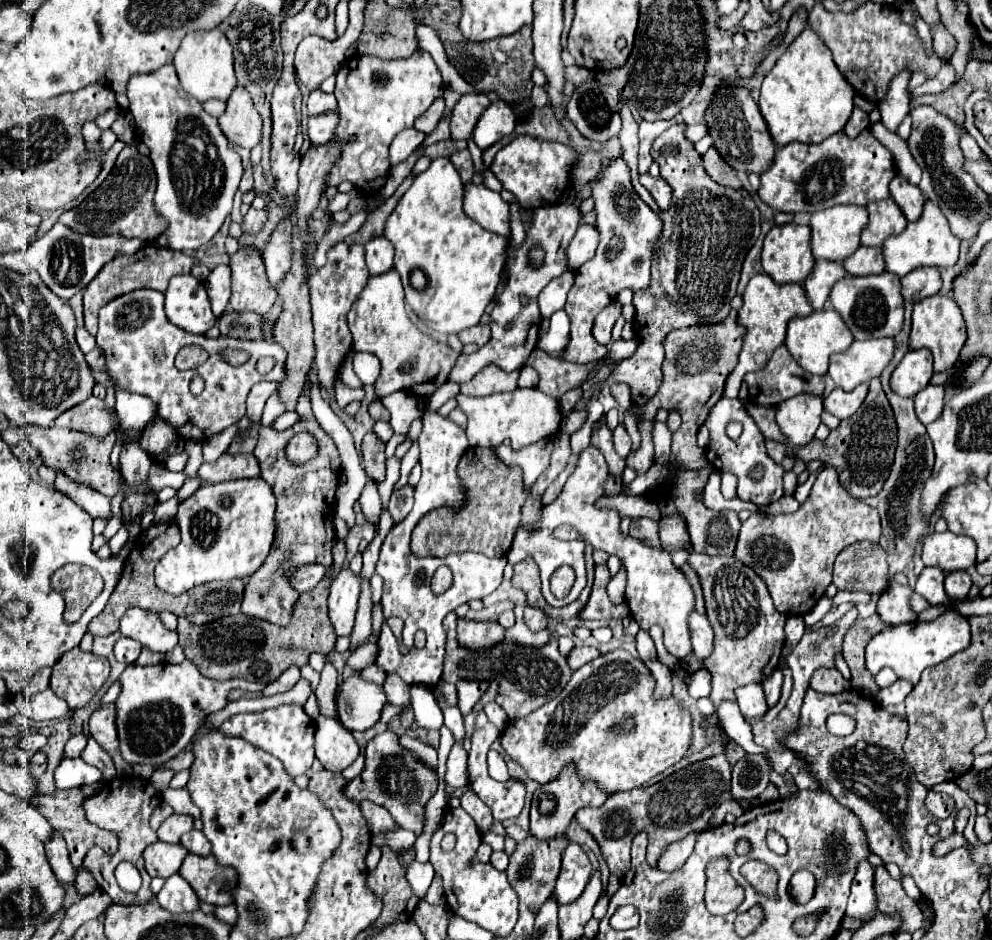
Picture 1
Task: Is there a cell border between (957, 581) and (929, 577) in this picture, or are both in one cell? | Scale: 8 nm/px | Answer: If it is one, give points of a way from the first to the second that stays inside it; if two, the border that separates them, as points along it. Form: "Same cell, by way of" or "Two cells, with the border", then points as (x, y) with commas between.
Two cells, with the border (945, 573), (945, 593), (946, 596), (952, 601)

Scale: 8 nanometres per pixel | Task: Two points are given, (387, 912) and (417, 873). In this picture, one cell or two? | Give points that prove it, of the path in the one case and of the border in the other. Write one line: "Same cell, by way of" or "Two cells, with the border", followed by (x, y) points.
Two cells, with the border (414, 860), (409, 865), (406, 878), (419, 901)

